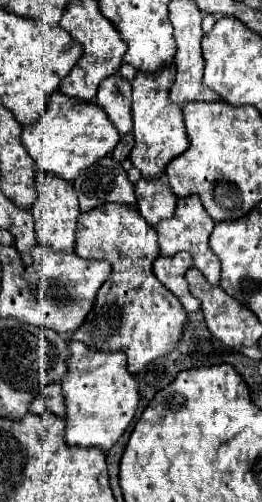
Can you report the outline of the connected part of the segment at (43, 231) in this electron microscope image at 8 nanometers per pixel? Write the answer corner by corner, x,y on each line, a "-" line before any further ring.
36,171
36,201
30,207
30,213
34,217
34,230
38,243
48,245
56,251
74,251
76,221
78,221
80,209
78,209
78,197
72,183
56,175
48,175
46,171

